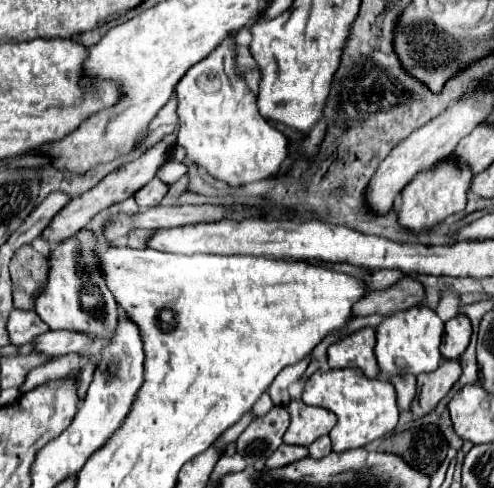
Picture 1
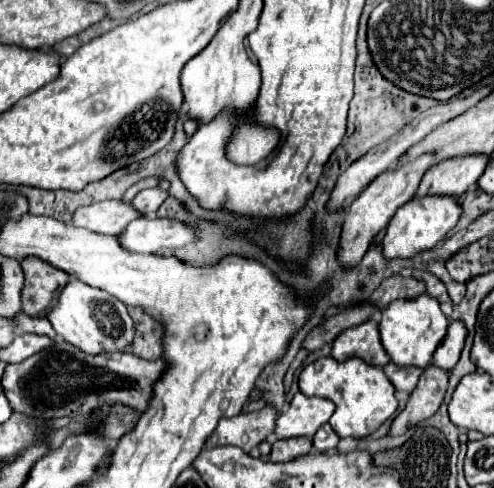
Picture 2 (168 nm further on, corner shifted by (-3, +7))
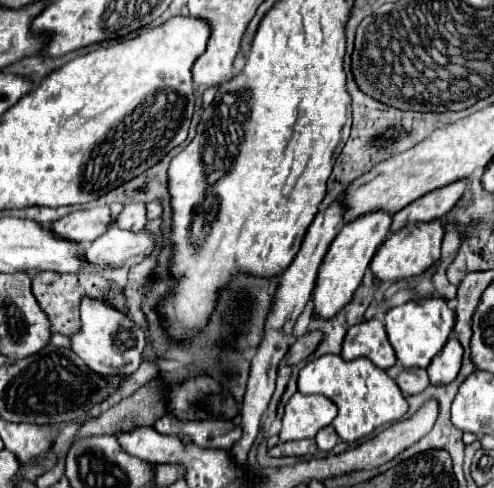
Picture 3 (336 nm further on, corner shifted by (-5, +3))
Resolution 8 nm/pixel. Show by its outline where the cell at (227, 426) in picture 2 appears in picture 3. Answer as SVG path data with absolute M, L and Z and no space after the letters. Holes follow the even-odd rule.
M162 416L154 422L154 430L160 434L182 434L202 448L228 450L242 436L242 428L230 420L176 420L176 416Z

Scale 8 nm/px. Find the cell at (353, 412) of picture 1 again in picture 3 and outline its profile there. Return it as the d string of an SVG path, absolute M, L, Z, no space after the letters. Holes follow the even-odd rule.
M324 354L300 370L298 392L328 396L338 406L334 428L338 436L350 444L372 434L386 422L400 420L408 412L408 402L402 396L398 384L394 384L394 380L390 380L390 376L386 376L386 372L374 366L368 358L346 362L336 354Z

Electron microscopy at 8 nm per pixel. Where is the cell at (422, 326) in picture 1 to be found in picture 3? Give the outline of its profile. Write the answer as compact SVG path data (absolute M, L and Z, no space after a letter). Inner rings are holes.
M420 298L412 300L400 306L394 306L386 312L384 326L388 332L388 340L396 352L396 358L406 366L418 366L418 368L428 368L432 356L440 352L440 348L446 344L452 328L456 322L454 310L448 308L444 298Z

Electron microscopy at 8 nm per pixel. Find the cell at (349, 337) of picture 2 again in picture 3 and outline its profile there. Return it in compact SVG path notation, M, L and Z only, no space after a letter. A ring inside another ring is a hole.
M376 318L360 322L346 332L340 356L344 360L354 360L354 358L366 356L382 370L388 370L390 366L396 364L396 354L388 342L384 324Z

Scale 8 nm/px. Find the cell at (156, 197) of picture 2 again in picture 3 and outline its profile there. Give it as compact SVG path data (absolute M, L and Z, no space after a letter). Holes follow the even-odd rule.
M128 204L124 206L124 210L120 212L116 226L122 230L132 230L132 232L140 232L146 224L146 206L144 204Z

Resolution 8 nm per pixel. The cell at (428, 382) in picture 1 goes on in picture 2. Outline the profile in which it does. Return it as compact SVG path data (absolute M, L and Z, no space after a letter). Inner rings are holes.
M434 364L426 366L418 380L416 390L410 394L406 408L394 418L390 434L402 434L416 422L430 418L440 408L446 388L448 388L448 370L436 368Z

